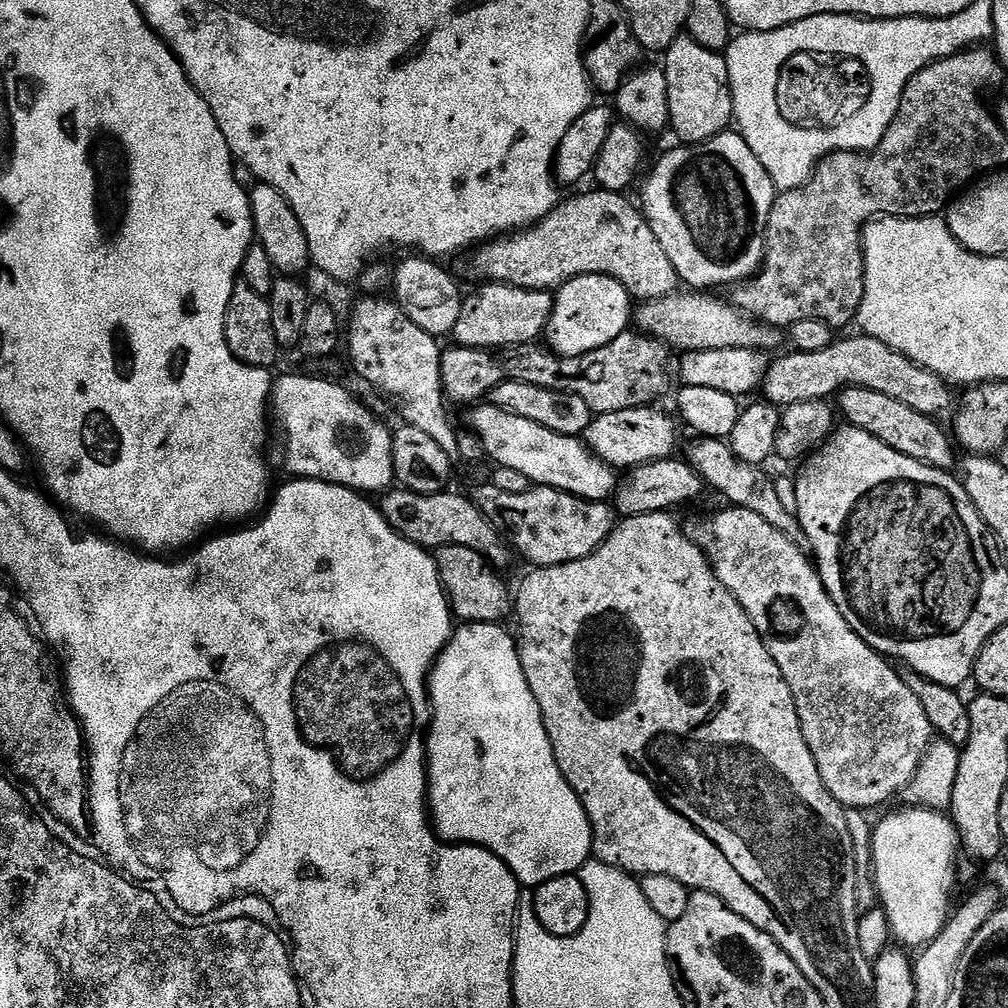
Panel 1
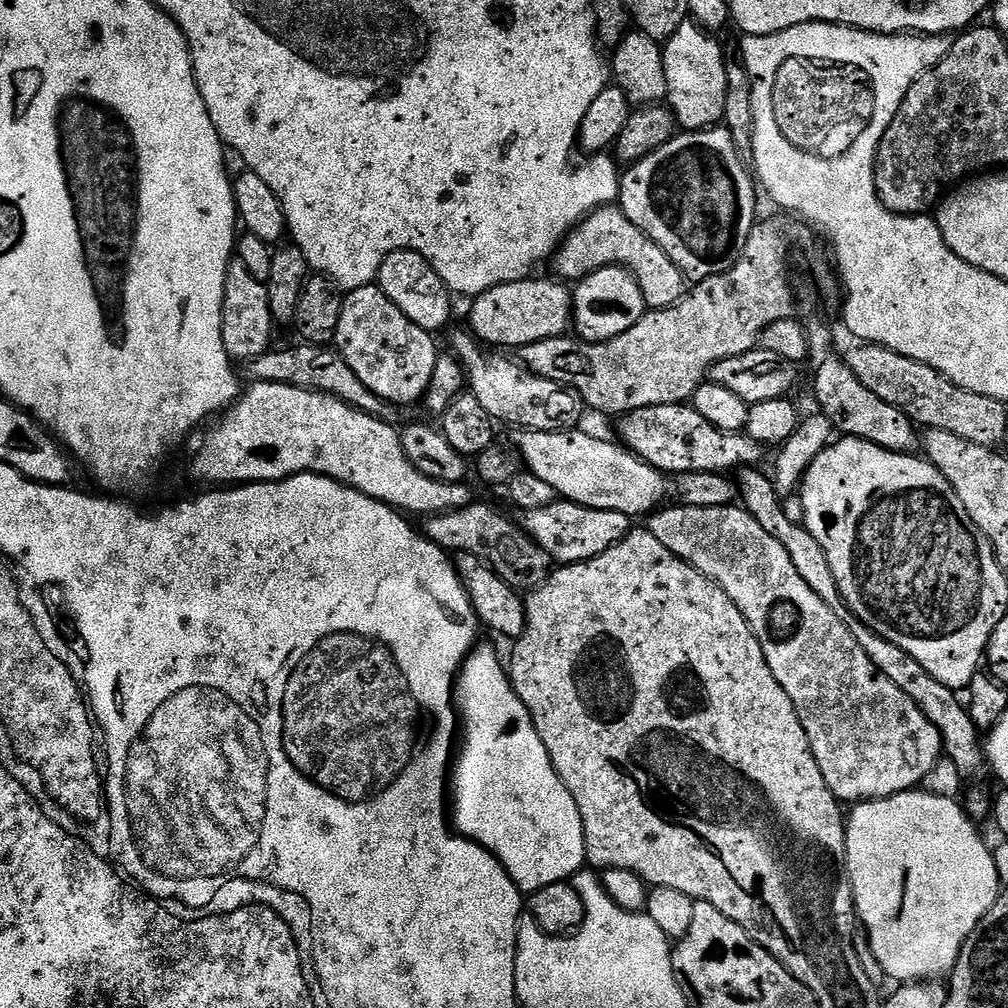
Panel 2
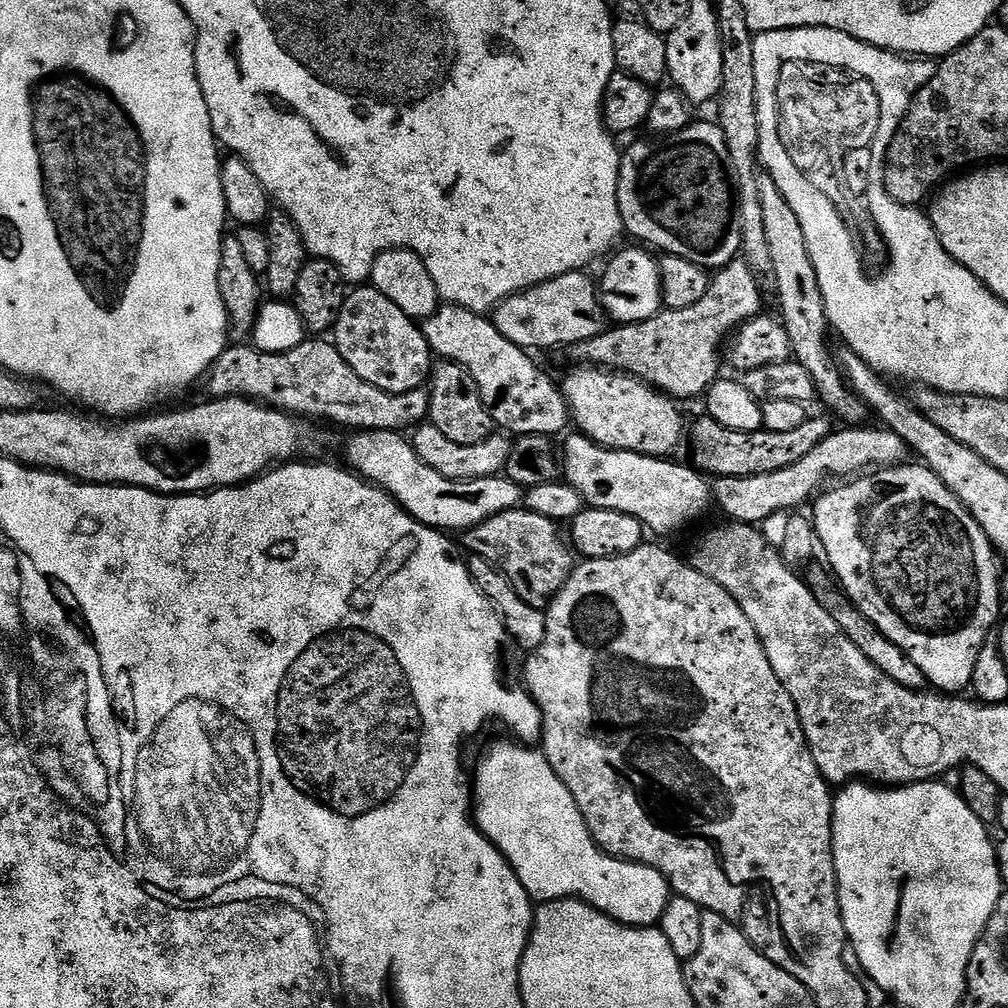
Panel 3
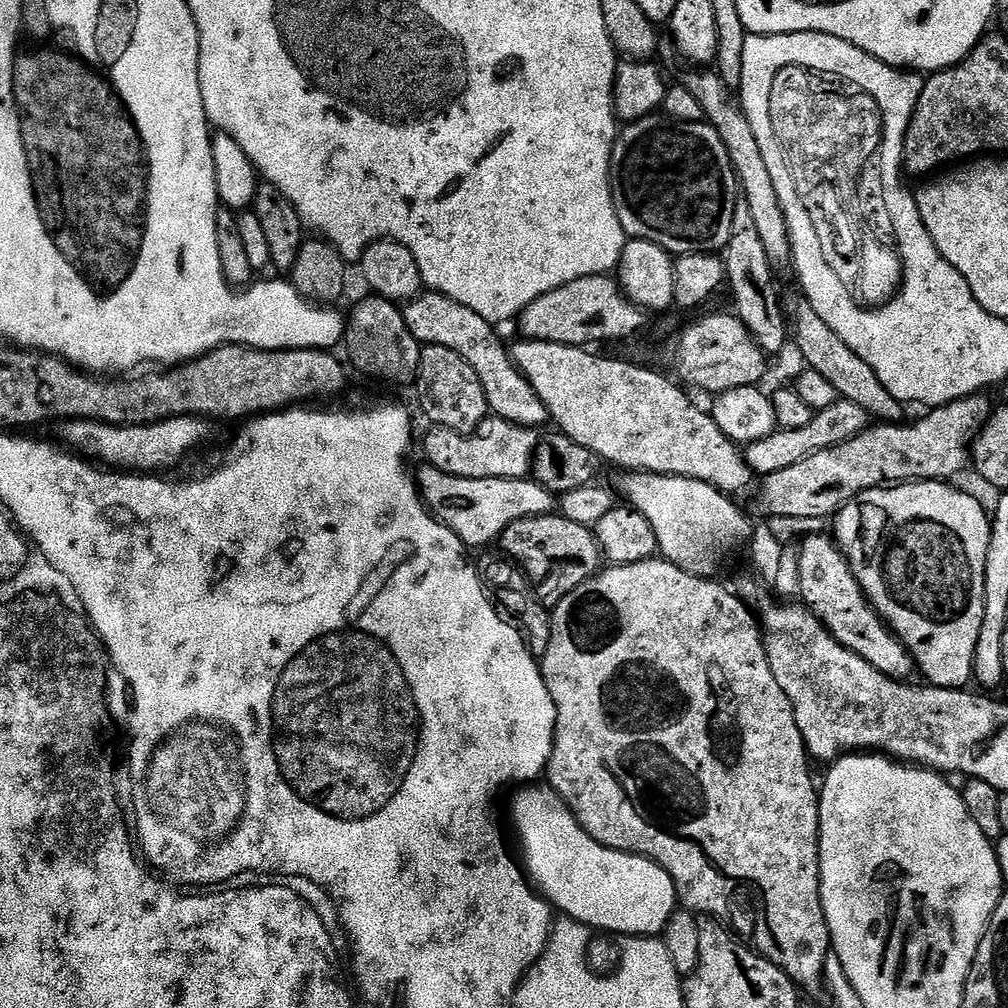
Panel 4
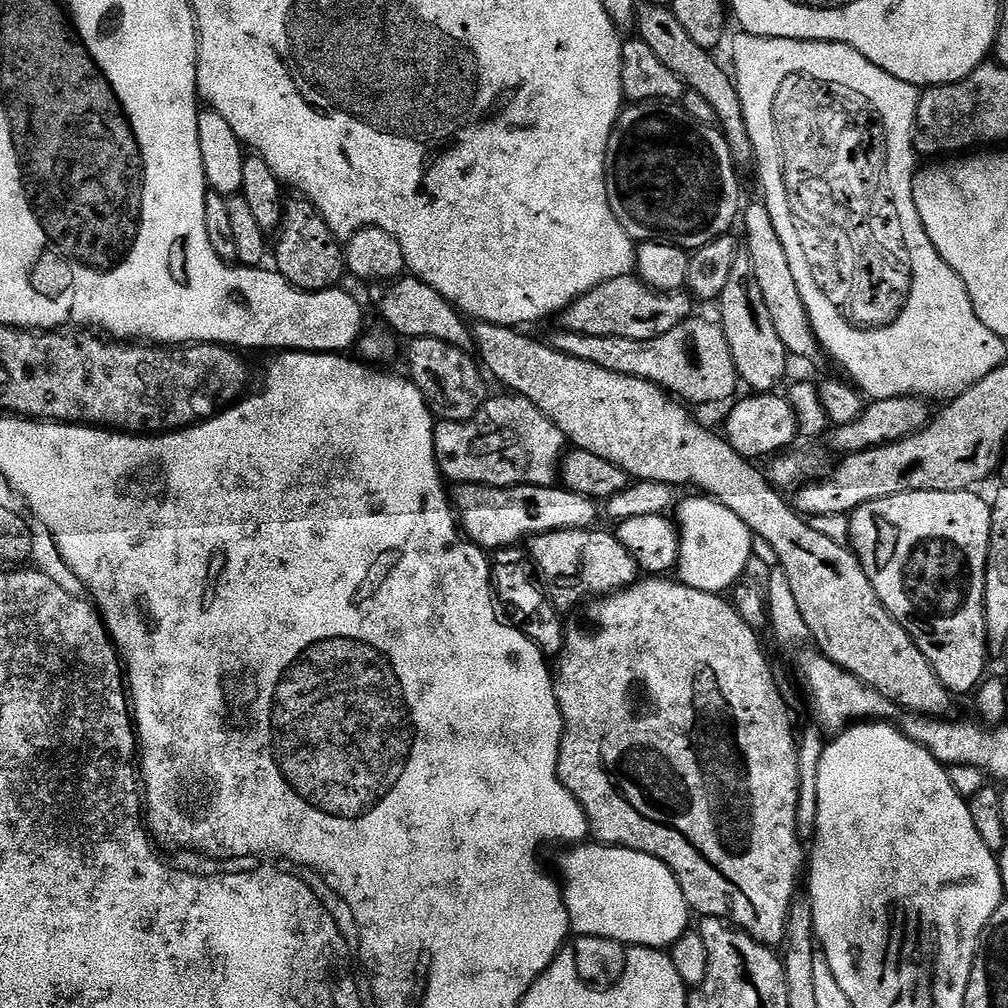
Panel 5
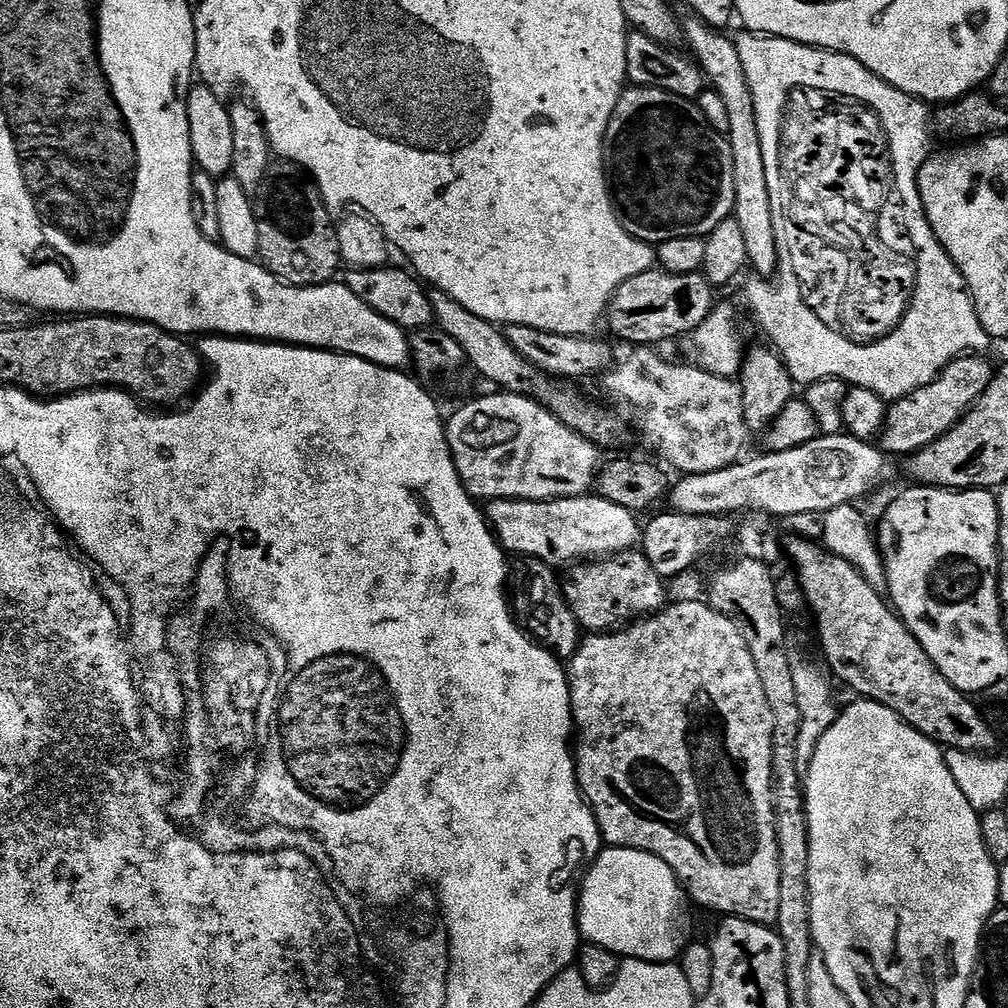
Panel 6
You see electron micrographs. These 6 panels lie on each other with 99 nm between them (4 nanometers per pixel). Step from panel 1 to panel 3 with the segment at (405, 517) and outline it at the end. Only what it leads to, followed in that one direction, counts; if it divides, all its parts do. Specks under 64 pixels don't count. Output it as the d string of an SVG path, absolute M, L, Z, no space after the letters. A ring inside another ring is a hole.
M521 506L467 529L462 539L471 555L481 556L490 562L496 571L511 582L512 589L518 598L522 598L522 602L543 609L550 597L562 590L574 567L574 548L566 539L565 533L560 533L560 528L557 521L542 518L542 514L534 514L529 508Z

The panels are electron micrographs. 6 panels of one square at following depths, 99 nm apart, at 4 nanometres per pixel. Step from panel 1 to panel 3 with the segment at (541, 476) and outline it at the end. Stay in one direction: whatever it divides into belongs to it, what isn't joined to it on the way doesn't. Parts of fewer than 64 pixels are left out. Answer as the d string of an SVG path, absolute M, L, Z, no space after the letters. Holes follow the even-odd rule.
M583 434L575 435L565 442L564 448L562 444L562 476L569 486L578 490L580 499L585 505L630 514L638 518L649 533L657 532L660 536L686 527L691 520L698 519L707 510L708 504L710 508L709 481L695 467L687 463L686 465L675 464L675 459L672 458L643 456L641 452L623 452L604 448Z

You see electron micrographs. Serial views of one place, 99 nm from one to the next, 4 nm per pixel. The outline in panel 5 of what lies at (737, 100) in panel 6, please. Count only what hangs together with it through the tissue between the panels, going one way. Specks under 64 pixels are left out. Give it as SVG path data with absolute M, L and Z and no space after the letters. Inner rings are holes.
M767 203L752 204L743 209L744 240L750 262L754 266L754 278L758 278L758 287L762 289L762 298L766 301L766 310L774 322L774 330L778 330L778 338L782 338L782 346L786 346L789 357L800 360L816 360L822 356L818 338L814 334L812 324L808 321L806 308L798 290L798 282L794 282L794 274L790 270L790 248L784 245L780 232L776 229L776 220Z

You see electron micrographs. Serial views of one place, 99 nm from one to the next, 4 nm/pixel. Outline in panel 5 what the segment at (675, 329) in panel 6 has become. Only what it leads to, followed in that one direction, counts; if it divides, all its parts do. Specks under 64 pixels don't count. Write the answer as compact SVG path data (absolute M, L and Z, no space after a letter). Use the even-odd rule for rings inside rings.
M629 274L619 276L613 280L602 282L594 290L582 294L573 304L569 304L563 312L559 313L559 327L566 332L574 334L594 334L595 336L613 336L614 338L658 338L658 334L666 334L674 330L683 320L693 315L694 301L687 291L679 292L656 292L650 286L641 282L639 276Z

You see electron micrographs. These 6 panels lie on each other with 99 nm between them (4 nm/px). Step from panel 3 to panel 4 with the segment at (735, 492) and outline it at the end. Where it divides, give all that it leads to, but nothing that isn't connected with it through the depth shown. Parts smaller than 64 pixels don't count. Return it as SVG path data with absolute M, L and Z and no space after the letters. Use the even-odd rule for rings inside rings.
M984 394L967 396L955 400L941 408L931 409L921 420L909 422L880 422L868 427L862 434L838 446L818 450L778 474L770 474L759 481L760 508L768 516L789 516L792 520L820 520L823 516L835 517L840 509L846 507L858 494L871 488L883 488L919 482L922 480L951 481L964 467L970 464L970 449L984 424L992 417L994 404Z

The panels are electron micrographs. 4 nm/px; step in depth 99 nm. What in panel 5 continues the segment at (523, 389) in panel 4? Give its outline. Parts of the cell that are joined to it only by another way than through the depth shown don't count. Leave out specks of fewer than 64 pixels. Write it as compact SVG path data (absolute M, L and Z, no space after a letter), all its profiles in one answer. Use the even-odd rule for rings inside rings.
M408 274L392 283L376 282L371 285L372 304L384 315L383 323L400 338L438 338L438 342L450 342L467 349L470 344L470 328L465 317L438 290L426 286L415 276Z

